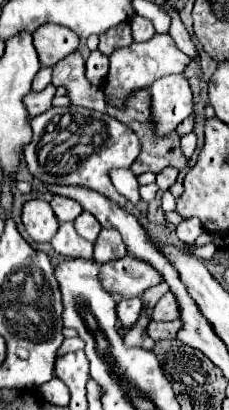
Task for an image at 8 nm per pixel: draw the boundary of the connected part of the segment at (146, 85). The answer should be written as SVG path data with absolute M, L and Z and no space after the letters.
M155 35L145 43L131 43L127 47L115 49L115 53L109 57L109 75L103 83L105 99L115 109L127 109L127 103L133 93L151 89L151 85L165 75L183 73L189 63L191 59L177 49L175 41L169 35Z

